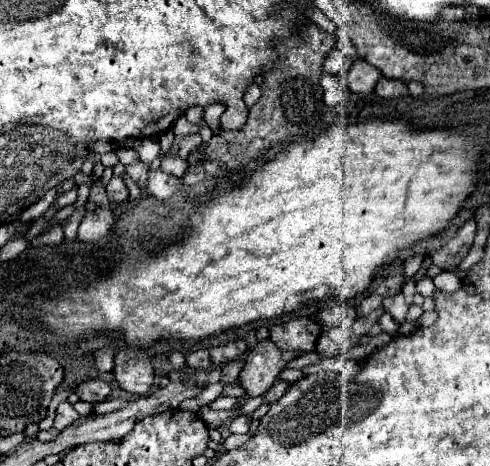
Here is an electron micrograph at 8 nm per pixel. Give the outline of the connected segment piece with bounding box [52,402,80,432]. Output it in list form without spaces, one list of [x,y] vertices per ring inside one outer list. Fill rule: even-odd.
[[[62,402],[60,406],[58,406],[58,410],[56,410],[56,418],[54,418],[54,424],[52,424],[52,428],[54,430],[58,430],[58,432],[62,432],[66,426],[70,426],[74,420],[78,420],[80,416],[78,416],[78,412],[72,408],[72,404],[70,402]]]

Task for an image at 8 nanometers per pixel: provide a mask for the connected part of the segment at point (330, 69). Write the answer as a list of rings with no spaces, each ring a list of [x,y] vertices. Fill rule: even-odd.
[[[332,48],[330,54],[322,62],[322,68],[328,74],[347,73],[350,69],[350,60],[348,58],[342,58],[342,54],[336,48]]]

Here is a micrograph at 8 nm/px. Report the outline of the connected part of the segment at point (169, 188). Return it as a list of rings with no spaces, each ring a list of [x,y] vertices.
[[[150,170],[148,182],[146,182],[146,190],[158,198],[158,200],[166,200],[168,196],[172,196],[178,188],[182,186],[182,178],[176,178],[172,174],[166,174],[162,170]]]

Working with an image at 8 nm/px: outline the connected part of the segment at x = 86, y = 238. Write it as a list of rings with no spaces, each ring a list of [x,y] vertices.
[[[96,206],[96,210],[84,214],[80,228],[78,228],[78,240],[80,242],[96,242],[108,234],[112,224],[114,224],[112,210],[106,206]]]

